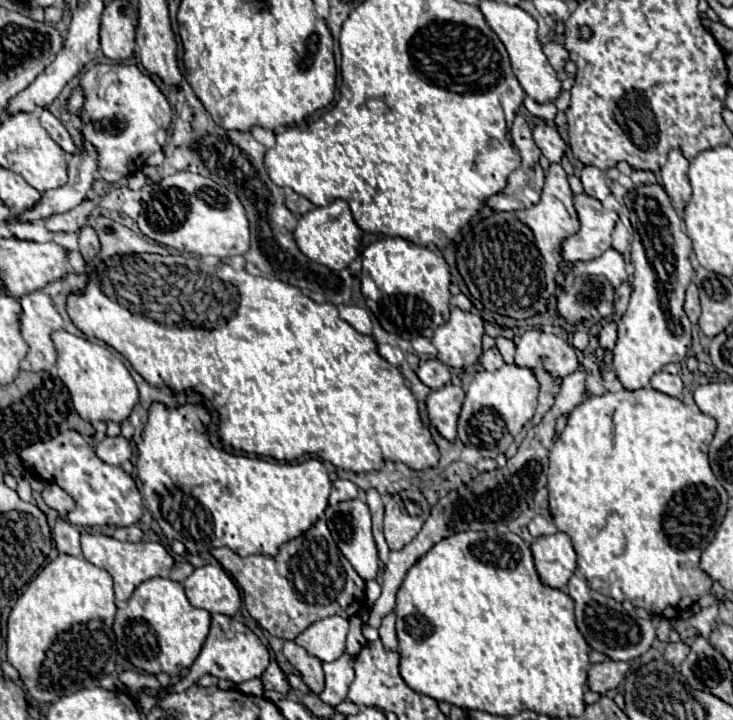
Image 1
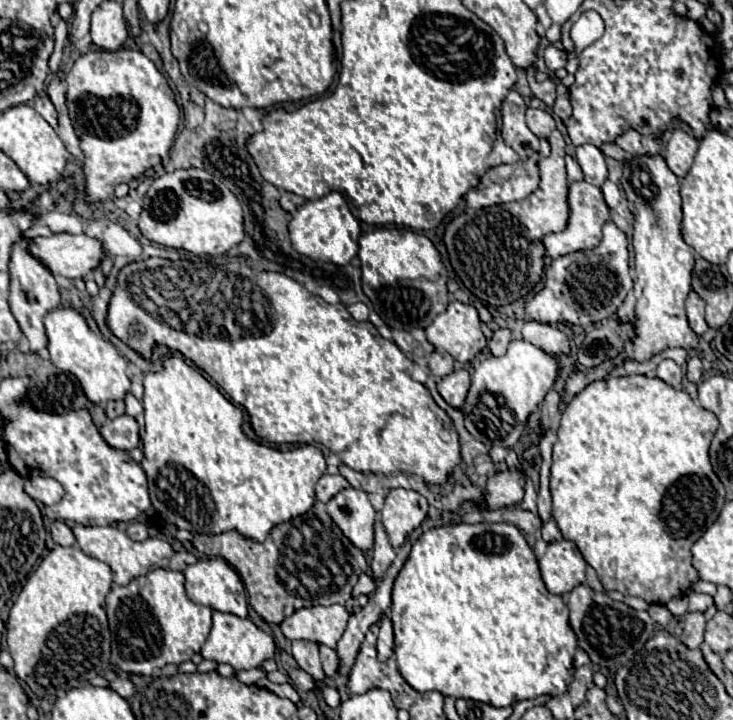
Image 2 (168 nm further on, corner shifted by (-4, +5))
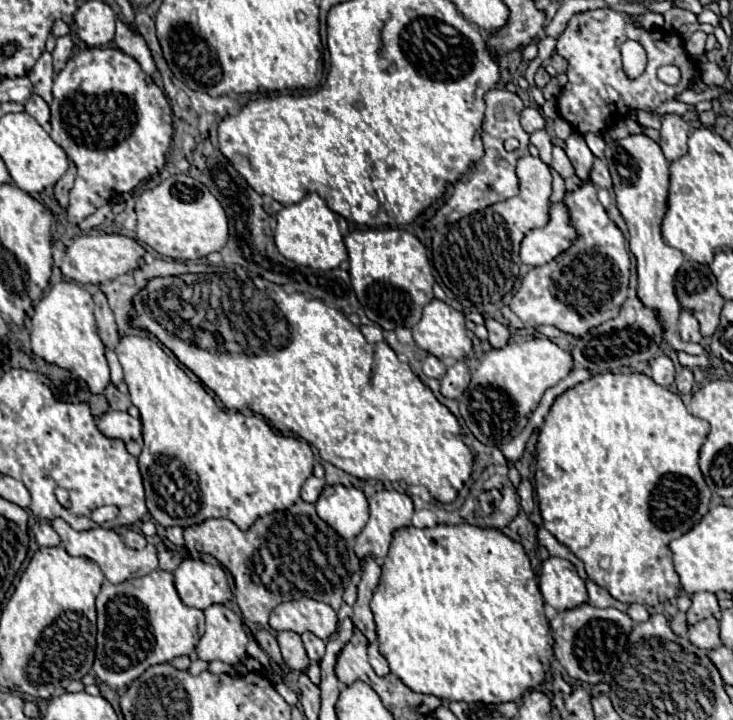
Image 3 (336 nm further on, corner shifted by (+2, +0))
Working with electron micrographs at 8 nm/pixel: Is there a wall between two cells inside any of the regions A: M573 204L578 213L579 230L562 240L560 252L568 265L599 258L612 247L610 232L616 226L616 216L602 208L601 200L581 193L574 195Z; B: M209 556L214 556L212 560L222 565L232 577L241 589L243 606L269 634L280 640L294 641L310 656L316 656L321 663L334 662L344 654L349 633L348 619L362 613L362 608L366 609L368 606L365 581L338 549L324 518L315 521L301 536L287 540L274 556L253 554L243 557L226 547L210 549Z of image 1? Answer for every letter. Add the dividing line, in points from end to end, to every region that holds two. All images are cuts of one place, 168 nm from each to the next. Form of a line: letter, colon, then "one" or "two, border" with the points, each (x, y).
A: one
B: two, border (347, 619), (337, 614), (315, 619), (300, 631), (293, 640)

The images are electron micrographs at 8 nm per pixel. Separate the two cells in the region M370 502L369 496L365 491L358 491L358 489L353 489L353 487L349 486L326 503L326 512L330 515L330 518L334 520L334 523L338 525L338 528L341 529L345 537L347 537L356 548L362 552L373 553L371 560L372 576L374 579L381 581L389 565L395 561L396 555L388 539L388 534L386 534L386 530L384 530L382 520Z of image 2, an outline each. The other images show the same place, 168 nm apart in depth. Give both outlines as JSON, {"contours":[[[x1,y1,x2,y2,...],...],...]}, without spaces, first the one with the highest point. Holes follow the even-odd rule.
{"contours":[[[353,487,343,489,326,503,326,512,345,537,362,552,374,548,374,524,378,517,365,491]],[[380,516,375,518,374,532,375,539,374,548,372,550,373,558,371,560,371,569,374,579,381,581,389,565,395,561,396,555,388,539,388,534,386,534,386,530,384,530]]]}

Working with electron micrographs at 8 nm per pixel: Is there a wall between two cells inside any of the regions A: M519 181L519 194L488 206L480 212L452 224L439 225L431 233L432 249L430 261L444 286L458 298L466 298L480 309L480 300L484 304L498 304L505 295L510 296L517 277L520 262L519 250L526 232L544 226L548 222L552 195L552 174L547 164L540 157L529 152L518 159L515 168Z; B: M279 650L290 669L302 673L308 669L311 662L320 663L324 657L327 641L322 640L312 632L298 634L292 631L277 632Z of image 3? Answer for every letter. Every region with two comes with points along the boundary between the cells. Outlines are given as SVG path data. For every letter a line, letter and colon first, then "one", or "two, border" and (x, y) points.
A: one
B: two, border (301, 634), (300, 637), (305, 654), (311, 661)

